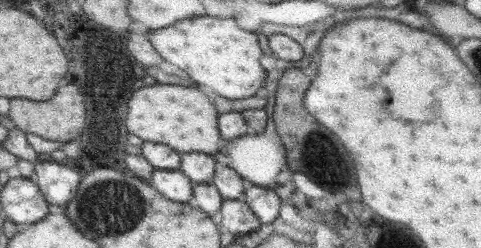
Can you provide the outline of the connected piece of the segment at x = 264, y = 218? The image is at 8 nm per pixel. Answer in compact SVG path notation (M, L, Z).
M246 184L245 203L261 224L271 224L279 217L281 200L271 189L255 184Z

